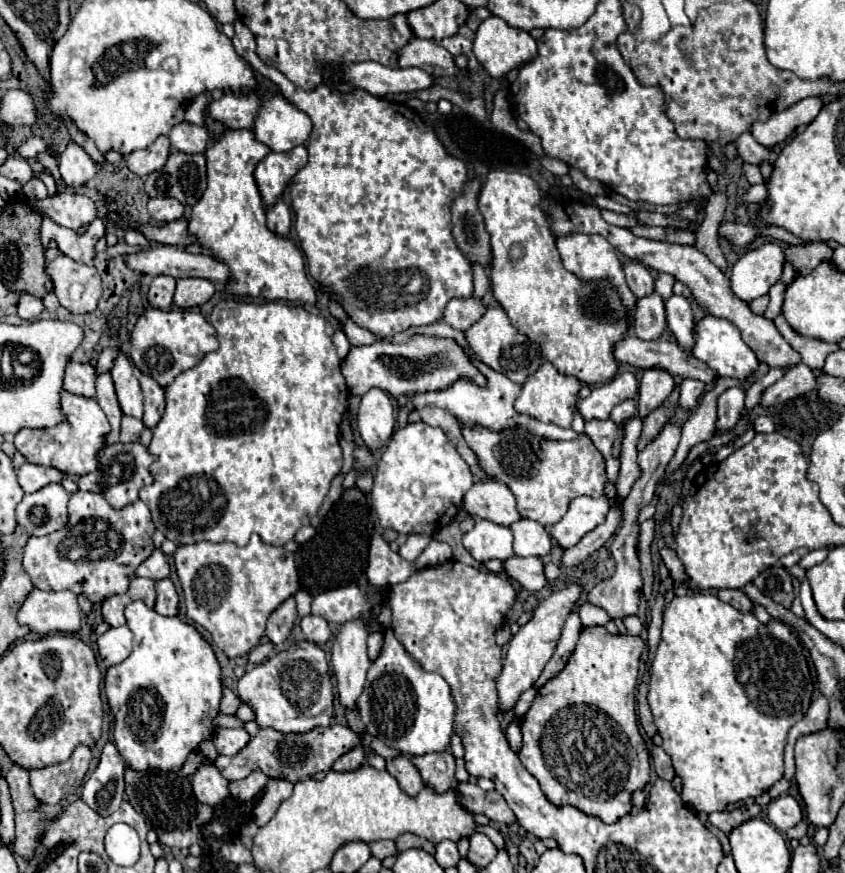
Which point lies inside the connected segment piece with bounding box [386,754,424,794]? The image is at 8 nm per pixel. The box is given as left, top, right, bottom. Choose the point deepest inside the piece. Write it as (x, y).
(401, 768)

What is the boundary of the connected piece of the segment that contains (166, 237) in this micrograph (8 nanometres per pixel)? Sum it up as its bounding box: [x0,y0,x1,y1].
[140,218,192,246]

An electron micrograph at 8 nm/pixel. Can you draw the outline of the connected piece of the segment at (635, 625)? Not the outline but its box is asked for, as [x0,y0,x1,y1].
[622,616,642,636]

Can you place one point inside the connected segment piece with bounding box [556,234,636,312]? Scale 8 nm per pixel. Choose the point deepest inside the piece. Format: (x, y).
(589, 257)

